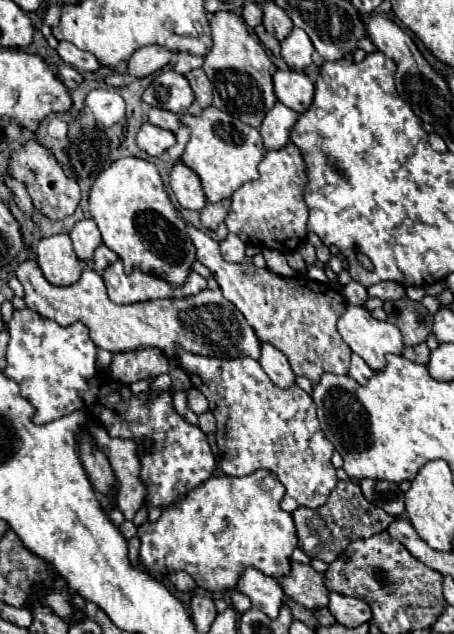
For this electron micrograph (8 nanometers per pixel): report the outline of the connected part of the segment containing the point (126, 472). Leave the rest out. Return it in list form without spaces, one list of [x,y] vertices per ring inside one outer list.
[[[95,424],[85,426],[91,426],[91,436],[97,440],[97,446],[107,454],[111,468],[117,476],[117,508],[127,520],[133,520],[135,512],[145,504],[147,496],[147,486],[141,480],[137,442],[113,438],[105,432],[105,428]]]

